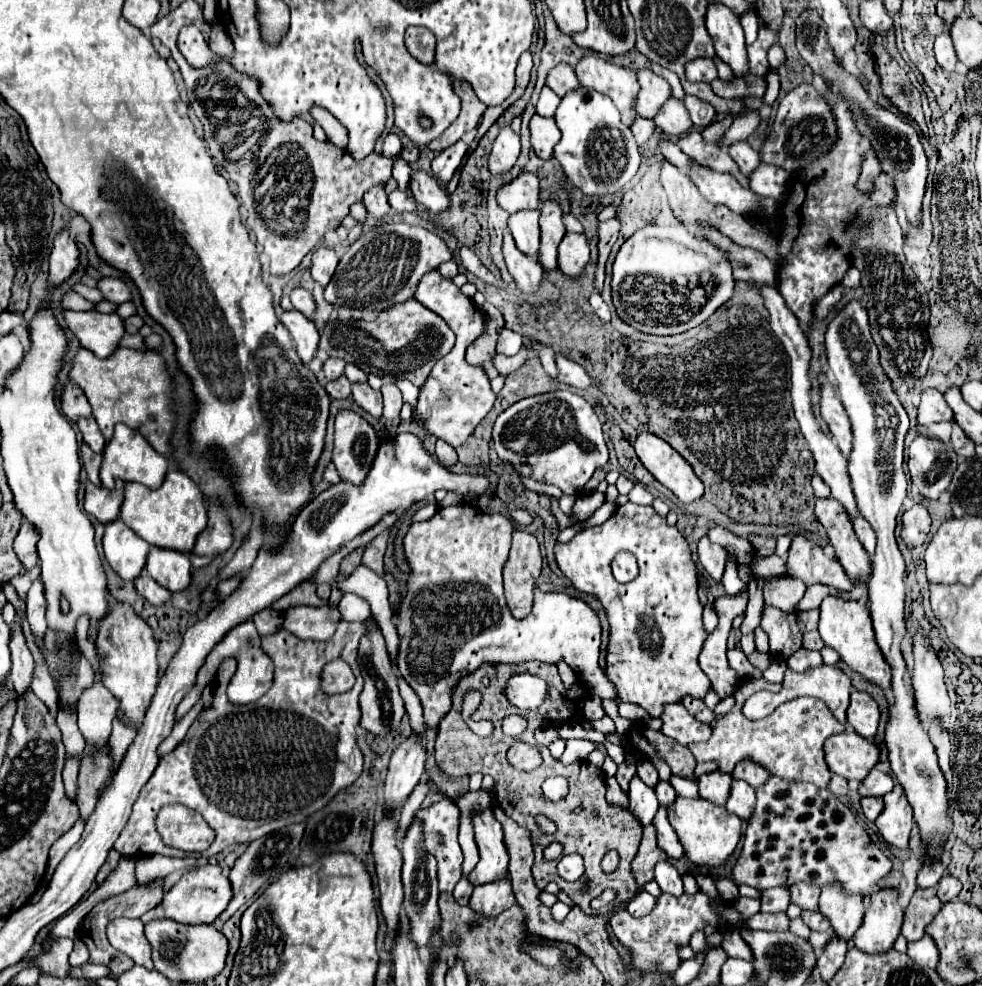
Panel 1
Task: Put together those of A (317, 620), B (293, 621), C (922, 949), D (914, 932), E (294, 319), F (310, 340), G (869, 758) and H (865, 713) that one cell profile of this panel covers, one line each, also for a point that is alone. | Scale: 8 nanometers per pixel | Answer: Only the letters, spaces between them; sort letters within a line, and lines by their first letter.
A B
C
D
E F
G
H

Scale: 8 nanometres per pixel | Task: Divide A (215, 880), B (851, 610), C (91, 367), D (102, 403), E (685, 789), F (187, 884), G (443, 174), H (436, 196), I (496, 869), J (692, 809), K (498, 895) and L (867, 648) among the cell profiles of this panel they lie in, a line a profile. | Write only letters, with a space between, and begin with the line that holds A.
A F
B L
C D
E
G
H
I
J
K

